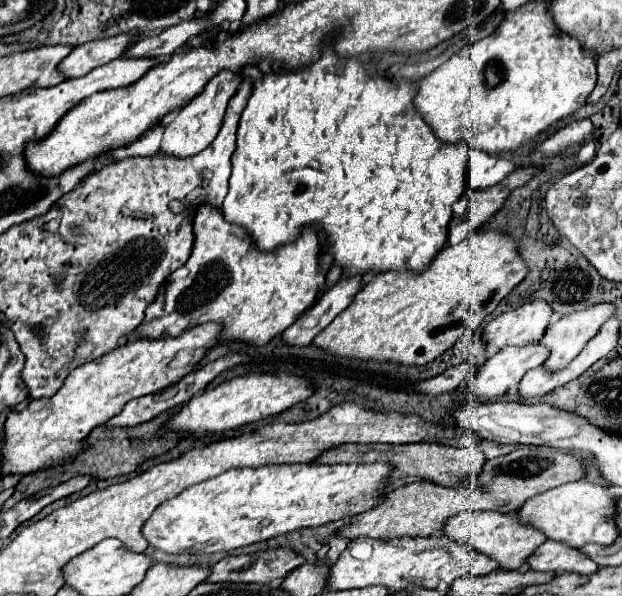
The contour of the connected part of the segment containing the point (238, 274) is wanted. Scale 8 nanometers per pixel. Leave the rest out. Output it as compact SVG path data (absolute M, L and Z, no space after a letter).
M202 204L194 214L194 248L188 262L170 276L128 342L138 338L180 336L196 324L220 322L224 326L222 342L244 340L264 346L292 326L324 292L332 258L328 252L322 252L320 266L318 256L318 232L310 226L302 228L302 234L294 242L264 252L242 226L226 222L220 208Z

